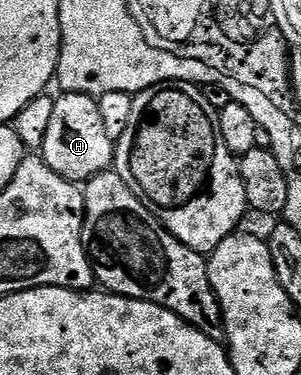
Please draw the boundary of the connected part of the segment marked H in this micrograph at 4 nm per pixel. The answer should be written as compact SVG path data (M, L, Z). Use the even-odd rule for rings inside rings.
M66 93L61 97L55 98L52 121L44 136L40 158L53 171L60 173L60 177L70 183L82 185L102 171L111 170L116 143L108 137L108 129L104 129L104 120L98 112L98 100L95 96Z

